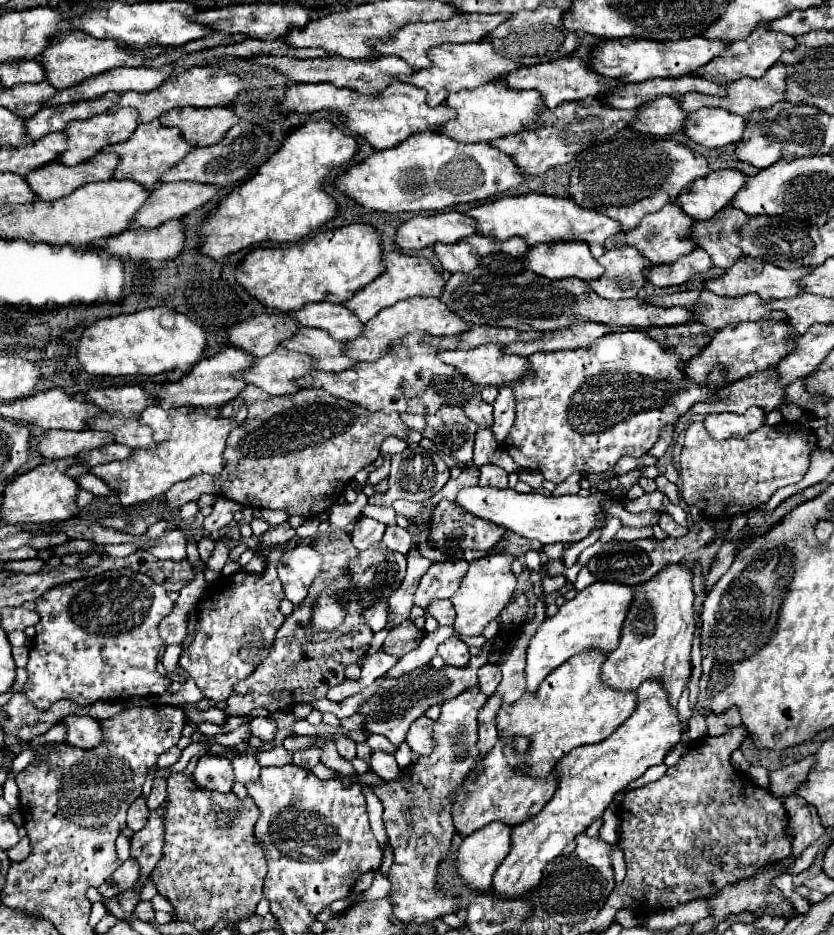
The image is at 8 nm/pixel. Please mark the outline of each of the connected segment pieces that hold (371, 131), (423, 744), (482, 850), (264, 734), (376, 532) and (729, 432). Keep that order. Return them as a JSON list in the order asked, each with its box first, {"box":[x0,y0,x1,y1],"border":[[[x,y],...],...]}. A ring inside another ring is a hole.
[{"box":[278,80,456,150],"border":[[[294,80],[286,82],[284,100],[280,102],[278,112],[282,114],[314,114],[314,112],[334,112],[338,114],[350,132],[362,136],[374,150],[386,150],[394,148],[402,140],[406,140],[410,134],[430,130],[432,126],[440,126],[456,116],[456,110],[448,108],[446,104],[440,104],[436,108],[430,108],[426,104],[426,90],[416,88],[412,84],[394,80],[386,90],[368,96],[360,94],[350,88],[338,88],[334,84],[300,84]]]},{"box":[406,716,434,756],"border":[[[426,716],[418,718],[406,736],[406,744],[420,756],[428,756],[434,750],[434,740],[432,740],[432,728],[434,722]]]},{"box":[456,822,512,894],"border":[[[492,822],[480,830],[476,830],[474,834],[470,834],[468,838],[464,838],[464,842],[460,844],[458,852],[456,852],[456,876],[462,878],[462,882],[476,894],[486,892],[492,886],[492,874],[496,872],[498,864],[504,860],[504,856],[510,852],[510,834],[512,828],[502,822]]]},{"box":[250,716,276,742],"border":[[[258,716],[250,722],[250,730],[262,742],[270,742],[276,736],[276,722],[272,716]]]},{"box":[350,518,386,550],"border":[[[358,518],[354,522],[354,528],[350,532],[350,538],[352,538],[352,544],[356,546],[356,550],[366,550],[370,548],[372,544],[380,542],[382,536],[384,536],[384,530],[386,526],[374,518]]]},{"box":[704,408,764,440],"border":[[[748,408],[744,414],[710,414],[704,418],[704,426],[714,440],[744,438],[748,432],[764,424],[764,412],[760,408]]]}]

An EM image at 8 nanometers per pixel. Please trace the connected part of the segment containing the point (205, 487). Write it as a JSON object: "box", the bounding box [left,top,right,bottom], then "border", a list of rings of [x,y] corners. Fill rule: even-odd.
{"box":[166,384,406,520],"border":[[[246,384],[244,392],[226,404],[226,408],[240,406],[246,406],[248,416],[254,418],[246,418],[230,432],[222,472],[218,476],[192,476],[186,482],[174,484],[174,488],[166,492],[166,506],[172,514],[178,512],[182,504],[194,502],[202,494],[212,494],[250,508],[286,510],[288,516],[298,514],[308,520],[328,510],[356,472],[378,458],[378,448],[384,438],[406,438],[406,424],[400,420],[398,412],[370,412],[316,388],[286,396],[270,396],[258,386]],[[266,422],[298,426],[262,426]]]}

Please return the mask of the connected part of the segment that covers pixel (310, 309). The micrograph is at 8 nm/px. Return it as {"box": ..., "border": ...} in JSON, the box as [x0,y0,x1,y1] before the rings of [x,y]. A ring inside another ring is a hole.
{"box":[290,302,364,340],"border":[[[332,302],[304,304],[290,316],[294,316],[294,320],[298,320],[298,324],[302,326],[326,330],[334,340],[358,338],[364,328],[364,324],[348,308]]]}

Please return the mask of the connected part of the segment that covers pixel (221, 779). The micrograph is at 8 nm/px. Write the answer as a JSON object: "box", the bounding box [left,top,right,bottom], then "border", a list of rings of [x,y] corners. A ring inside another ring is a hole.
{"box":[192,754,234,792],"border":[[[204,754],[192,776],[196,784],[204,790],[230,792],[234,784],[234,772],[230,760],[218,754]]]}

